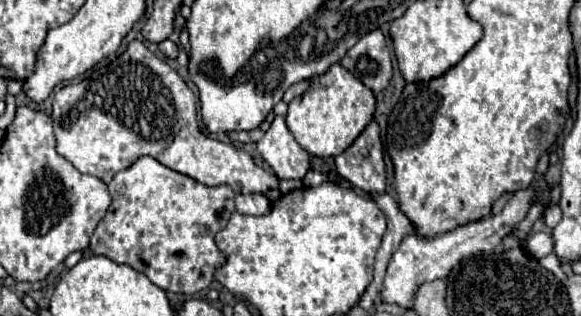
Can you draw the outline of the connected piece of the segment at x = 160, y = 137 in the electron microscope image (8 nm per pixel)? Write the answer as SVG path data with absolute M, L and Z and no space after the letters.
M133 40L127 50L111 64L95 68L83 82L63 86L55 94L51 116L57 136L57 152L73 162L79 172L93 174L103 182L111 182L119 170L129 168L137 158L147 154L155 160L167 160L169 168L187 174L205 186L227 184L235 192L245 194L267 194L269 190L279 188L279 178L273 172L255 166L253 158L243 148L209 138L199 130L193 92L173 68L149 52L147 46L139 40Z

